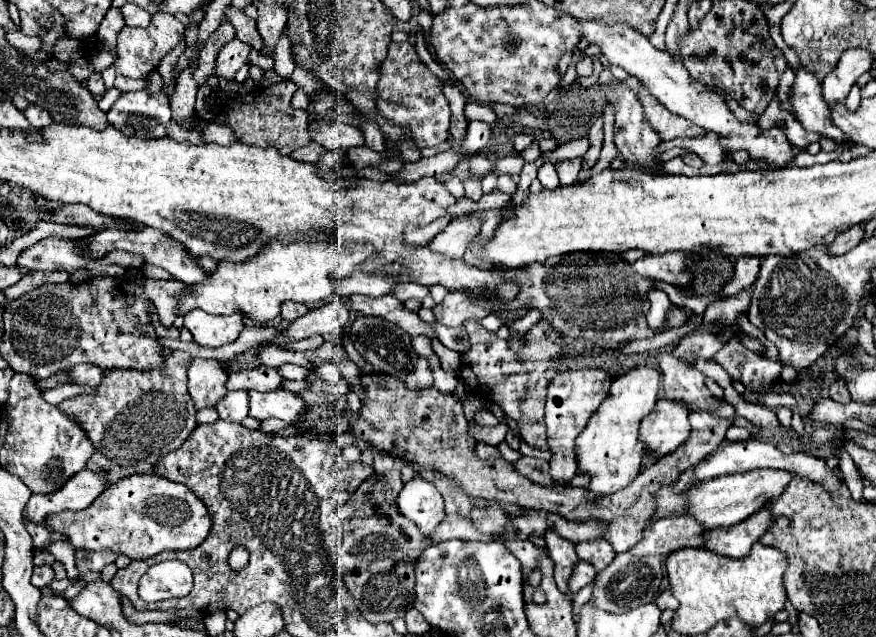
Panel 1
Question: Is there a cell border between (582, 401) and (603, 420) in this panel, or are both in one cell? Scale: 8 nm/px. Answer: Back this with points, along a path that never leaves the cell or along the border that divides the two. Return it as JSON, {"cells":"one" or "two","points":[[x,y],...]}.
{"cells":"two","points":[[577,472],[578,466],[574,457],[576,439],[584,431],[592,415],[596,414],[600,405],[606,400],[613,379]]}

